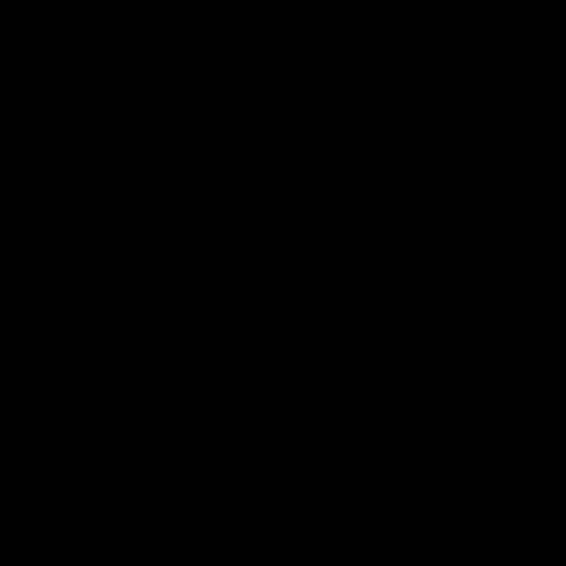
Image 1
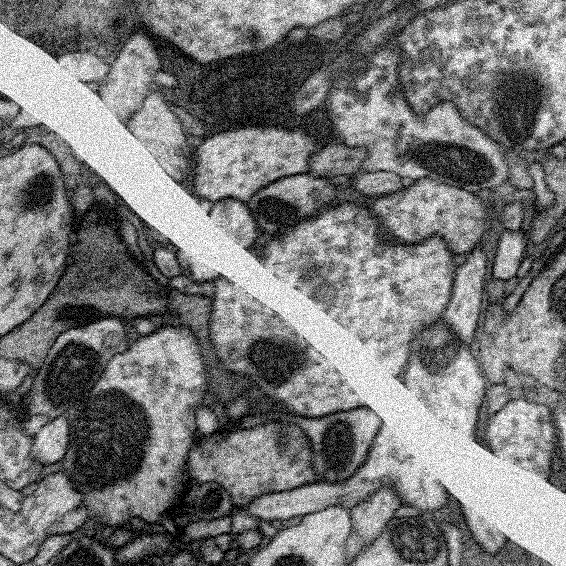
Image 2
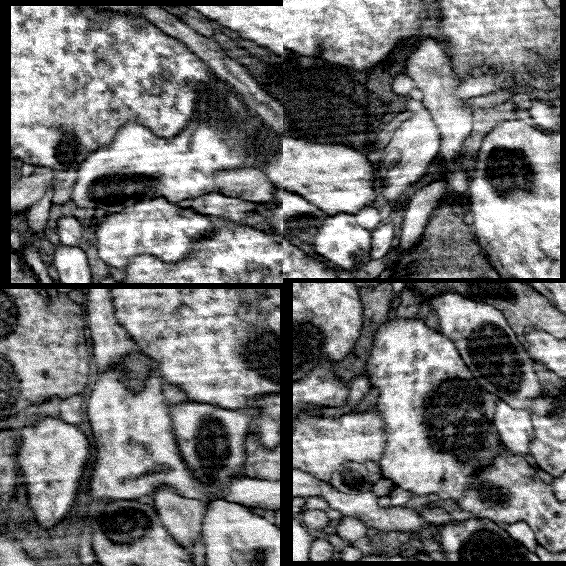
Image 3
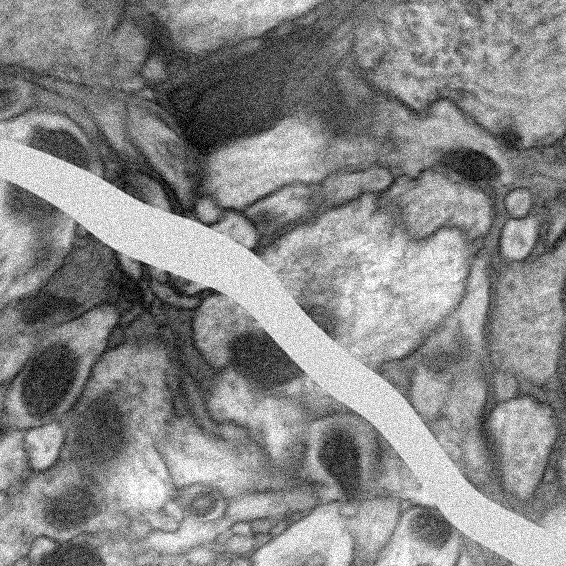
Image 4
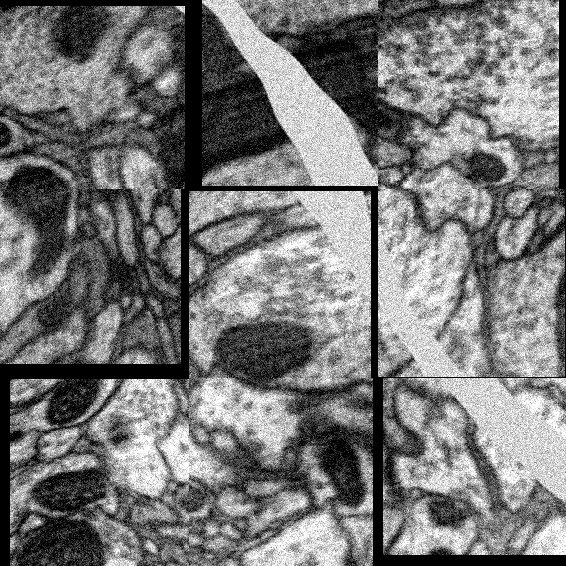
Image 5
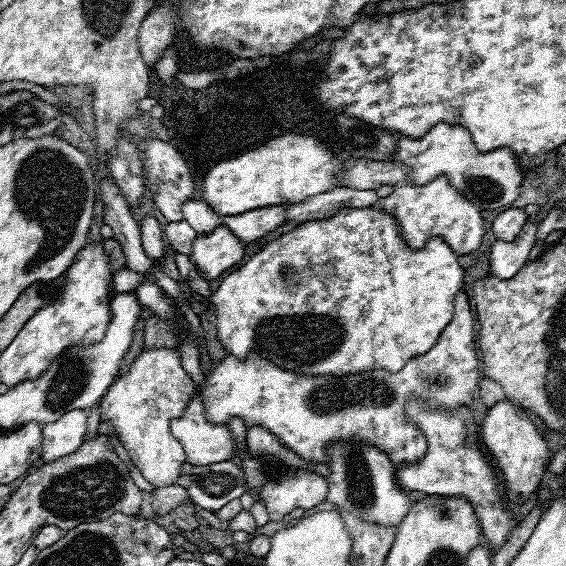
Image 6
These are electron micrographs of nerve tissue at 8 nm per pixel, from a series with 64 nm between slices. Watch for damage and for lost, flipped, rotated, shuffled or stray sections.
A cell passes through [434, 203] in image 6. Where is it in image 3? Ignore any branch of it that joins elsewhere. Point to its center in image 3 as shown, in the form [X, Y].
[168, 232]

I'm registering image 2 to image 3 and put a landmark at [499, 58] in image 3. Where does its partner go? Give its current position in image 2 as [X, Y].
[78, 42]

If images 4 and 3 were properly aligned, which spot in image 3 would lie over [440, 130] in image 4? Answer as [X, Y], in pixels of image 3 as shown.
[139, 155]

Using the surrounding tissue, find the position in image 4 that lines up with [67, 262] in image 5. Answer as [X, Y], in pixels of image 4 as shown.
[57, 267]

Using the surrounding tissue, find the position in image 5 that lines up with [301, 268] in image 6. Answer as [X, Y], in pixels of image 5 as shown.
[269, 278]

